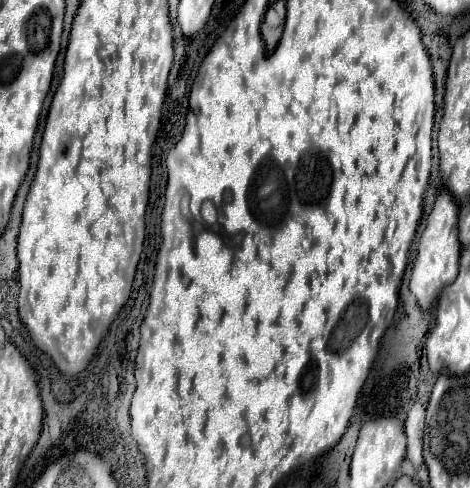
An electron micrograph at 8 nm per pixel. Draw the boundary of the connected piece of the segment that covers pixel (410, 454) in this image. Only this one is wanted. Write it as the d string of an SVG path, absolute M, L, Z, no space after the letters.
M417 400L405 420L405 432L407 432L407 458L413 462L413 466L423 464L421 448L423 448L423 428L425 428L425 404Z

